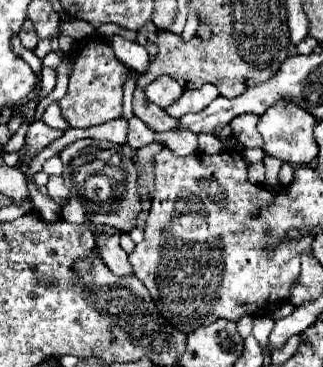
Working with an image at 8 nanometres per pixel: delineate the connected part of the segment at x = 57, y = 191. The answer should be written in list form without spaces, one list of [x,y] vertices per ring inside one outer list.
[[[50,177],[50,181],[48,181],[48,195],[58,203],[58,205],[64,205],[66,203],[66,197],[68,197],[68,193],[66,193],[66,187],[64,187],[64,183],[62,183],[62,177]]]

